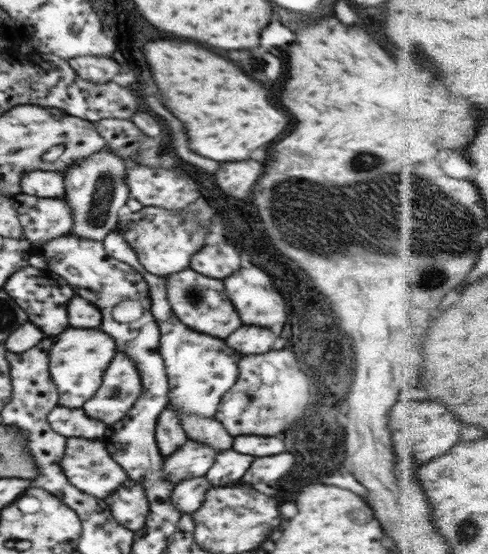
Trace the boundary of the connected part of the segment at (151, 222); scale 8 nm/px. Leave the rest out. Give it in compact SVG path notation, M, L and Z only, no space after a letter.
M142 207L137 212L124 214L119 217L117 222L119 232L124 235L124 240L136 251L140 264L152 274L156 276L167 277L175 272L183 271L189 267L192 255L195 255L204 245L204 240L208 237L210 232L209 226L201 224L201 220L195 214L175 214L175 211L166 210L158 207Z

